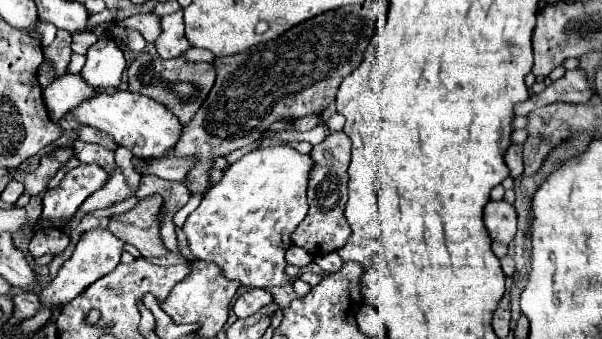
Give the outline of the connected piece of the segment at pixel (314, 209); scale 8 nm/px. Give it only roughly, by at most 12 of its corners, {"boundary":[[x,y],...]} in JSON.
{"boundary":[[349,137],[313,147],[309,211],[293,231],[319,257],[349,239]]}

